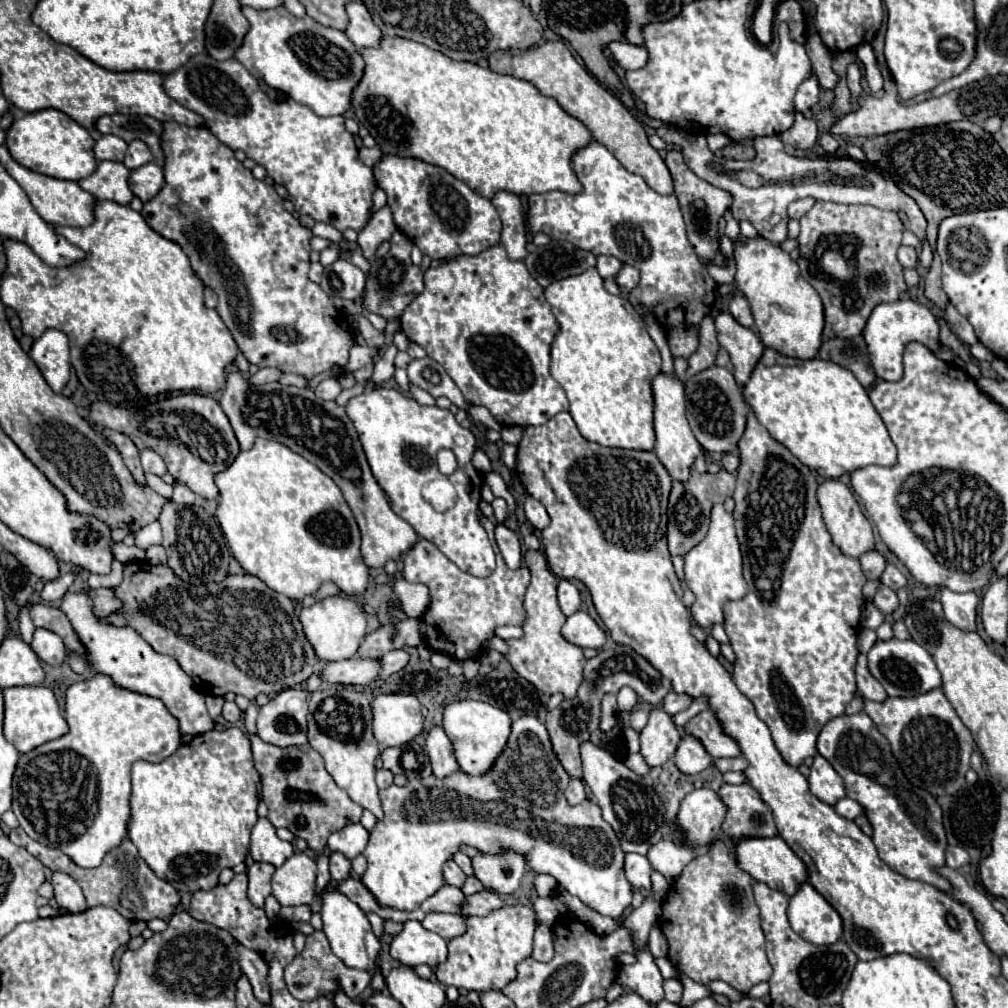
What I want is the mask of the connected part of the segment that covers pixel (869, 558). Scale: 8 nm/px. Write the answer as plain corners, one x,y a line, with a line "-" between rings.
871,550
871,552
863,554
859,560
861,560
861,568
863,568
863,574
867,576
867,580
879,582
881,574
883,574
883,570
887,566
885,558
877,550

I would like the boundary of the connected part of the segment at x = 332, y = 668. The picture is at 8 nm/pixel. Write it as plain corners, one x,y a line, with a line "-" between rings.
341,660
327,662
319,668
319,676
329,684
345,684
345,686
367,686
377,678
379,660

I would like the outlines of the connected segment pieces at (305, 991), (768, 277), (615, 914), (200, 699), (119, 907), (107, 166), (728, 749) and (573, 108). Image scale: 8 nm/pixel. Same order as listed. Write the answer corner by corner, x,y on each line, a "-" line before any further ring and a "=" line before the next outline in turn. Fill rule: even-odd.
321,930
313,932
311,936
307,936
305,942
305,950
289,964
285,966
285,984
289,988
289,992
297,998
297,1000
313,1000
319,996
329,996
335,992
343,992
349,998
359,998
363,994
363,990
367,988
371,980
369,972
361,972
355,968
347,968
329,948
329,942
325,938
325,934
=
749,238
745,242
735,242
735,262
735,282
749,300
763,346
789,358
815,358
825,326
823,302
817,290
801,278
795,260
765,238
=
521,716
513,722
513,732
509,736
507,748
489,774
469,776
465,772
457,772
443,780
429,776
421,778
419,782
421,786
413,786
411,780
403,788
389,786
379,792
385,818
377,822
375,830
369,836
369,844
363,852
363,856
367,858
367,870
361,876
361,882
381,906
389,906
395,910
417,910
423,900
433,896
445,884
441,874
443,862
459,850
459,844
471,844
473,848
489,854
499,854
505,850
523,854
537,874
551,874
565,890
577,896
593,912
609,916
617,920
619,926
623,926
623,914
633,898
633,888
623,870
625,852
621,850
619,838
615,836
613,828
601,818
601,810
597,804
587,800
583,804
569,806
565,802
563,792
569,784
569,776
555,758
547,728
537,718
-
535,818
541,818
545,824
555,824
555,828
563,828
563,834
555,836
557,830
551,832
549,828
545,834
541,830
541,824
535,824
=
87,590
67,592
63,596
61,610
69,618
77,638
87,650
87,666
91,672
109,676
119,688
157,696
163,700
167,710
179,720
183,734
197,736
213,730
213,720
205,708
205,696
195,690
193,680
181,670
175,658
155,652
131,626
113,626
109,622
103,622
101,616
93,614
93,600
=
19,826
9,830
9,840
13,844
17,844
17,846
27,848
51,872
65,872
71,878
75,878
75,882
79,882
79,886
83,888
83,894
87,898
89,908
93,908
93,906
109,906
109,908
115,908
117,912
121,912
127,920
143,920
143,922
147,922
147,920
153,920
153,918
169,920
175,914
175,908
177,908
177,904
181,900
177,890
167,880
161,880
161,878
157,878
153,874
153,870
137,854
137,848
135,848
135,844
129,838
125,838
121,842
121,846
113,848
105,856
105,860
103,860
103,864
99,868
91,868
91,870
79,868
61,850
47,848
45,844
35,842
=
99,162
97,170
83,178
79,186
93,194
99,202
113,200
117,204
129,204
135,198
129,190
129,170
123,162
=
705,710
699,716
691,718
689,724
685,726
685,732
697,736
715,760
717,758
737,758
737,756
741,756
739,744
729,734
723,732
723,726
717,720
713,710
=
545,42
543,46
529,48
529,50
507,50
495,52
487,58
489,68
499,74
509,74
519,80
531,82
543,96
557,100
557,104
573,118
581,120
593,138
603,144
615,158
633,174
645,178
645,182
659,194
673,194
673,180
671,174
659,156
659,152
649,144
647,134
637,118
621,104
617,96
605,90
577,60
571,56
569,48
559,42

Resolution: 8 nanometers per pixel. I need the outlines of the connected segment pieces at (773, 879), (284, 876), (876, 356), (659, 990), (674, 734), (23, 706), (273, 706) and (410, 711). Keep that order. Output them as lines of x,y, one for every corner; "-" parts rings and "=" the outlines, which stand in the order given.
747,838
743,842
735,842
735,852
739,858
739,868
749,872
757,882
767,884
773,890
781,890
787,896
793,896
801,884
809,882
809,872
803,860
785,844
783,838
=
295,852
273,874
273,896
281,906
311,904
315,898
317,864
305,852
=
909,298
891,302
891,304
879,304
873,310
873,314
869,316
863,336
865,336
871,364
877,372
877,376
881,380
889,380
889,382
901,380
901,376
903,376
903,350
909,342
921,342
923,346
927,346
933,352
937,352
941,348
939,322
937,322
933,310
927,304
919,304
=
635,944
635,958
637,958
635,964
621,968
617,982
621,986
631,988
647,1002
657,1004
659,1000
663,1000
663,976
655,964
655,958
653,958
649,946
645,944
639,948
=
653,708
647,726
641,730
641,754
649,766
661,766
675,754
681,732
663,708
=
25,686
25,688
5,688
5,738
19,750
29,752
49,740
61,738
69,726
61,716
55,694
45,686
=
287,688
259,708
257,736
273,746
307,742
307,690
=
381,694
373,702
373,732
381,746
405,746
423,734
421,704
413,694

